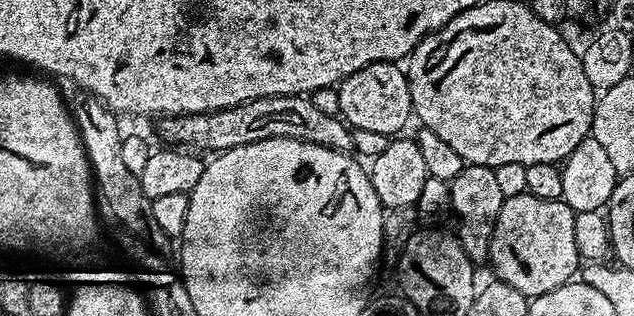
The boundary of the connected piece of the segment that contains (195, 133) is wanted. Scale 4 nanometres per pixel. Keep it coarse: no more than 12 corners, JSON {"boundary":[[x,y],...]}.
{"boundary":[[276,94],[156,119],[169,148],[230,150],[302,138],[353,150],[312,97]]}

